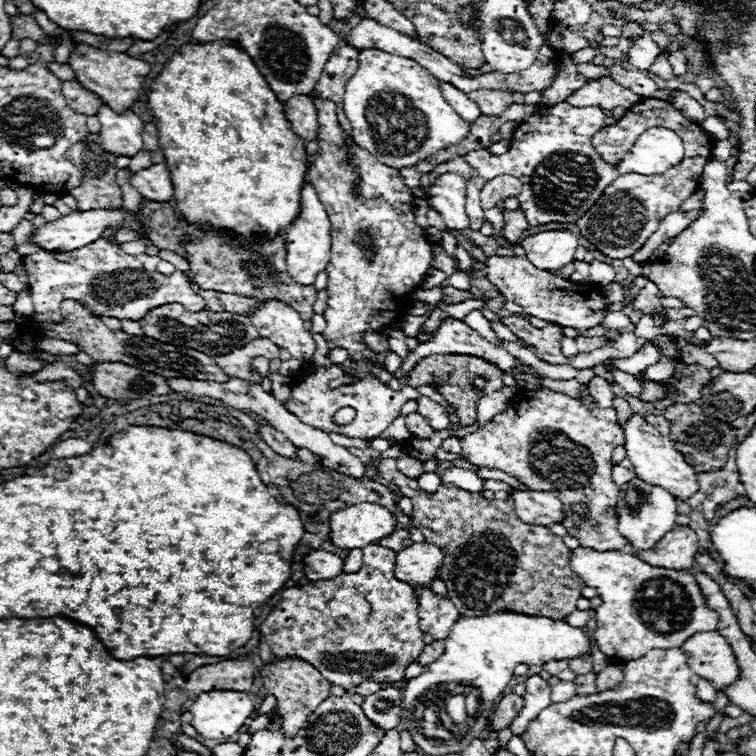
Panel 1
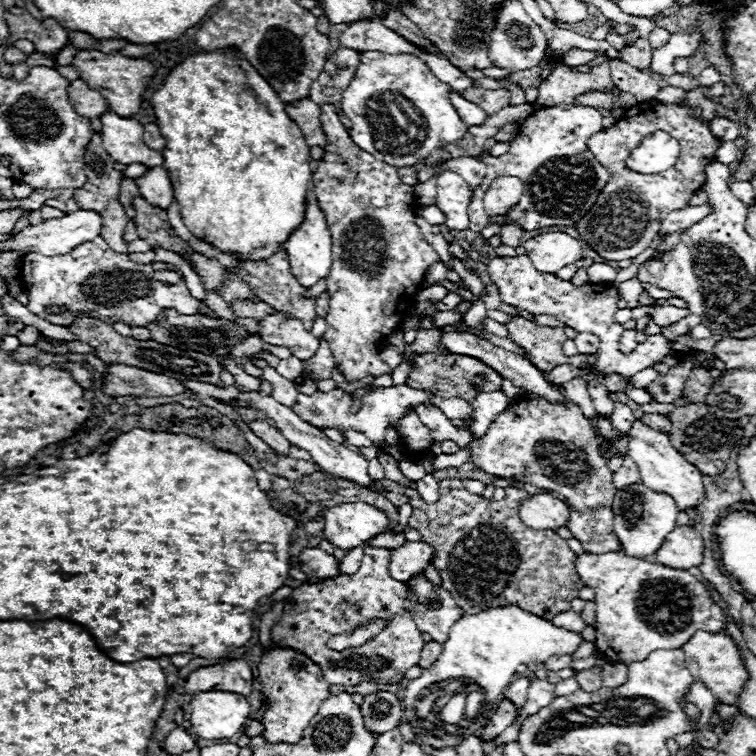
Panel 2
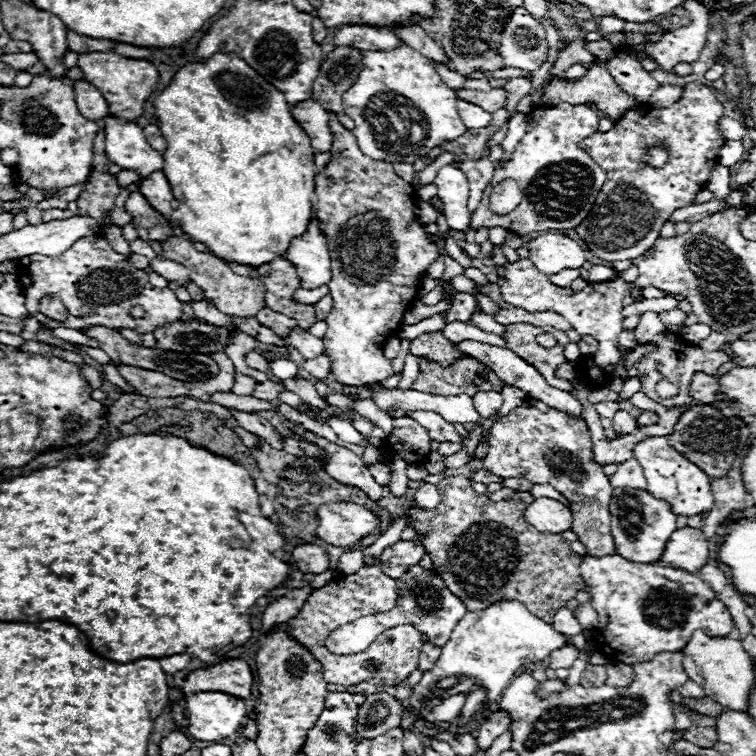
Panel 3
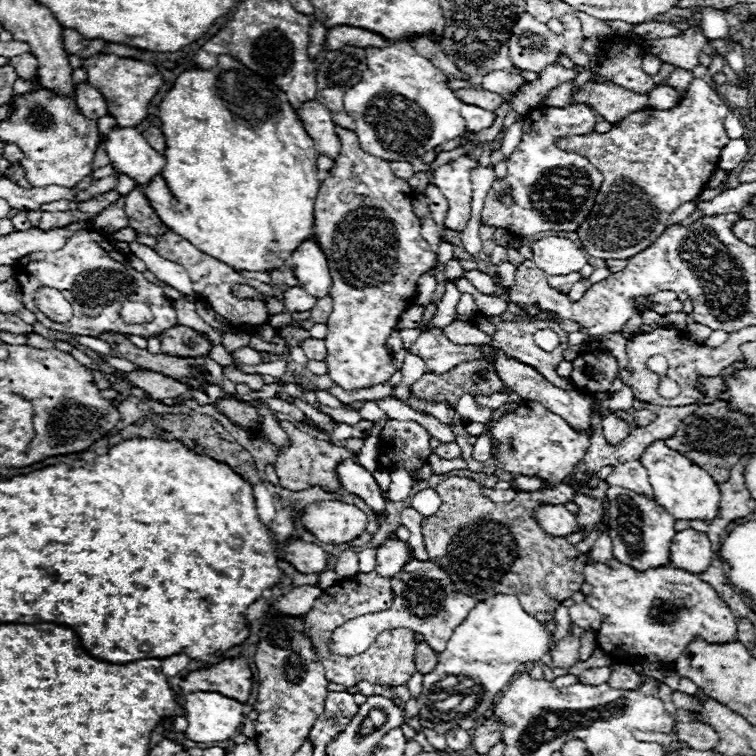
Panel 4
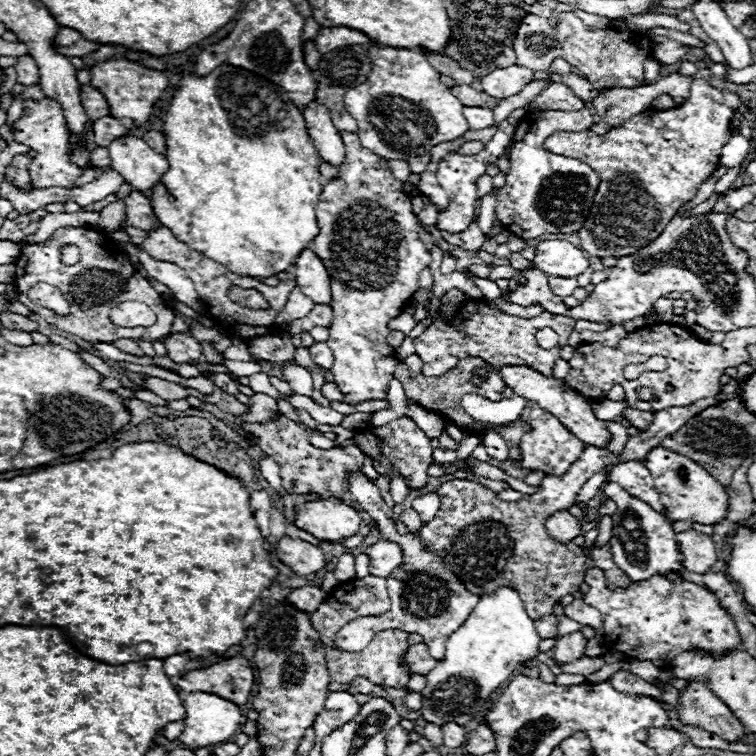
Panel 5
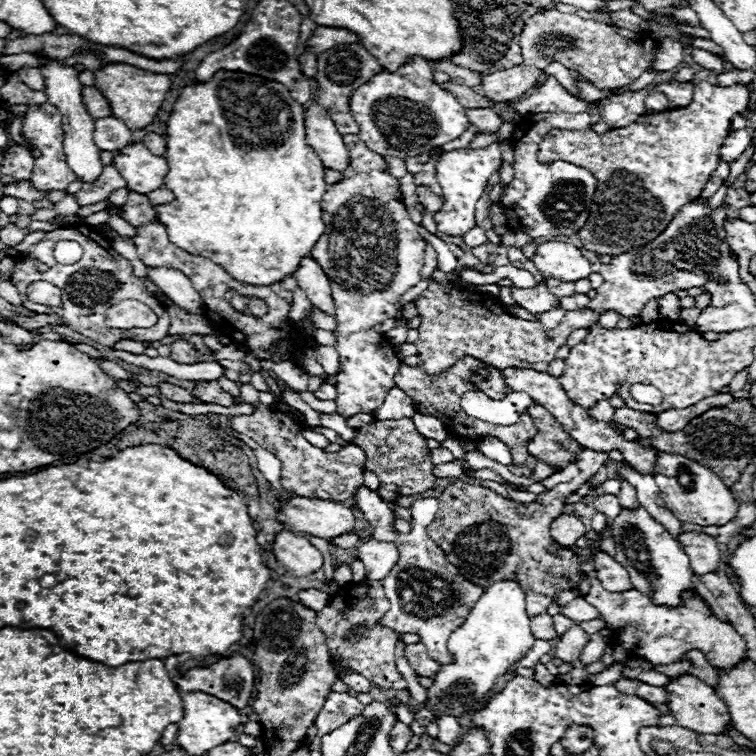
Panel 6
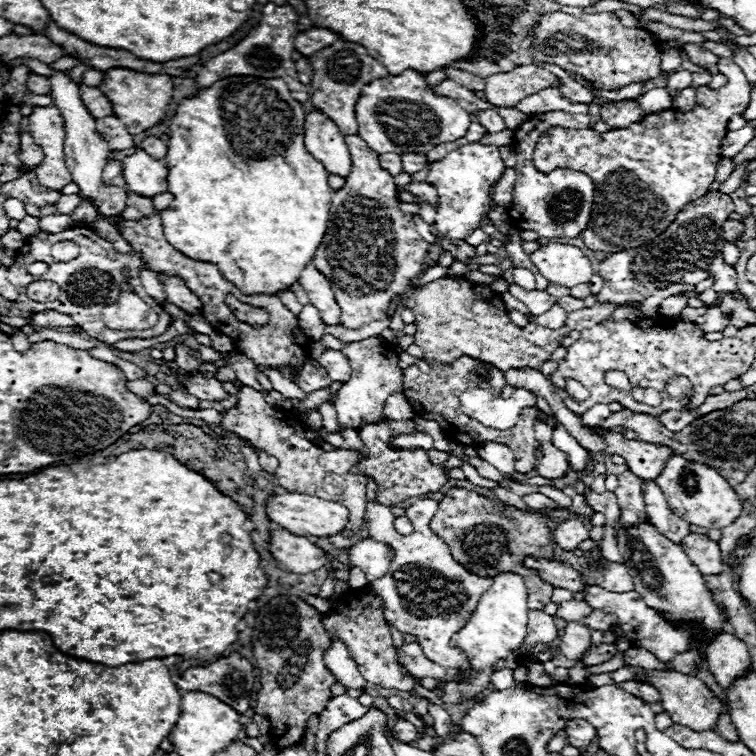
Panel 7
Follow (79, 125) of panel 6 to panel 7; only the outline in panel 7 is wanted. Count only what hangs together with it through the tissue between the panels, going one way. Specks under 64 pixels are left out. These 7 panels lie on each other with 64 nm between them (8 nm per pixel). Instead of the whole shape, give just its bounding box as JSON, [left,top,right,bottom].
[50,72,126,216]

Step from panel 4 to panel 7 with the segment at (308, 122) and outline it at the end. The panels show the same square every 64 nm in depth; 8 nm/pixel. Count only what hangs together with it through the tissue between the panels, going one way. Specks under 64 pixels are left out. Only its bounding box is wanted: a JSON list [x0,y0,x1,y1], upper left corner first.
[306,110,352,178]

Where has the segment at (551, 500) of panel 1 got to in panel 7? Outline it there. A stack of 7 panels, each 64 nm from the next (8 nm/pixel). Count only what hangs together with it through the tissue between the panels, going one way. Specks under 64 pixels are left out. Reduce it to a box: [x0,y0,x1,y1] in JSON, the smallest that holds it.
[552,520,588,552]

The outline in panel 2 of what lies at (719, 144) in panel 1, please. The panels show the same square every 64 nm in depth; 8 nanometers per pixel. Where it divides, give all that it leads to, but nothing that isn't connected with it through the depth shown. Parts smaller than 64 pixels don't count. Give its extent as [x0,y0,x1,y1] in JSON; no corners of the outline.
[716,142,740,164]

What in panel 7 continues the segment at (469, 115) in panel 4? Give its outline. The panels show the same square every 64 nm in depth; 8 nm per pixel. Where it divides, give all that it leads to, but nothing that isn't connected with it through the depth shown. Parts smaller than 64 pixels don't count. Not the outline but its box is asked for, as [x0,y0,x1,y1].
[478,108,506,132]

